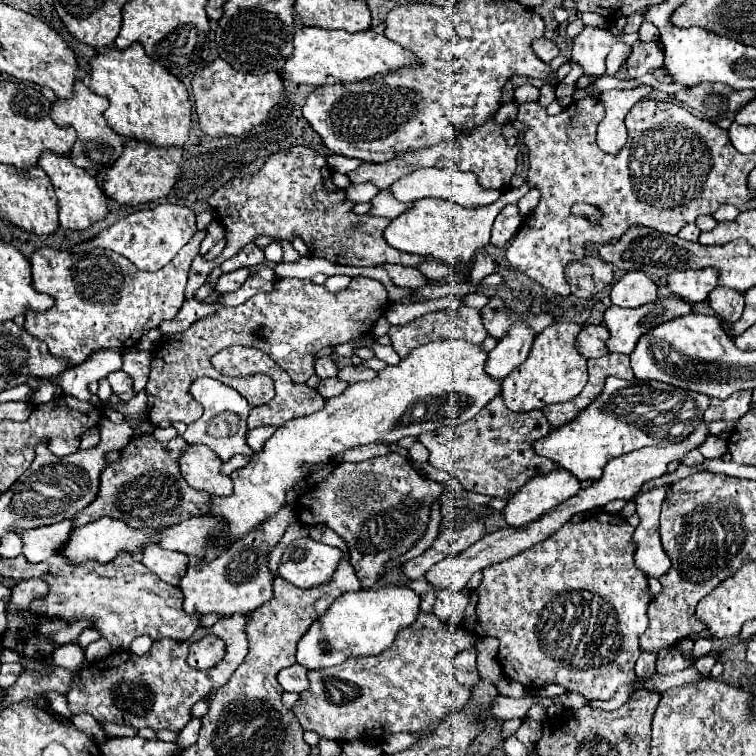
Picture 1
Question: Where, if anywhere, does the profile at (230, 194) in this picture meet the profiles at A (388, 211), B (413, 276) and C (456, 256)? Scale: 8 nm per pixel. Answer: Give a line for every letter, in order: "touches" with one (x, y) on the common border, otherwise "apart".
A: touches (378, 216)
B: touches (398, 264)
C: touches (397, 248)

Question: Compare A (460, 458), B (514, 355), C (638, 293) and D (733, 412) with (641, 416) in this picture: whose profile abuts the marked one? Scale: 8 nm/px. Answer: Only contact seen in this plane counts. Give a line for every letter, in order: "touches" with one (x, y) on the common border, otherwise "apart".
A: touches (541, 454)
B: apart
C: apart
D: touches (706, 409)

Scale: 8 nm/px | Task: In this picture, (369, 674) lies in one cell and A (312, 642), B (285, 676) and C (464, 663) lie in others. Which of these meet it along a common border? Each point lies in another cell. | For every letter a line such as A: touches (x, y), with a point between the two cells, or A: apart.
A: touches (367, 655)
B: touches (308, 680)
C: touches (460, 683)

